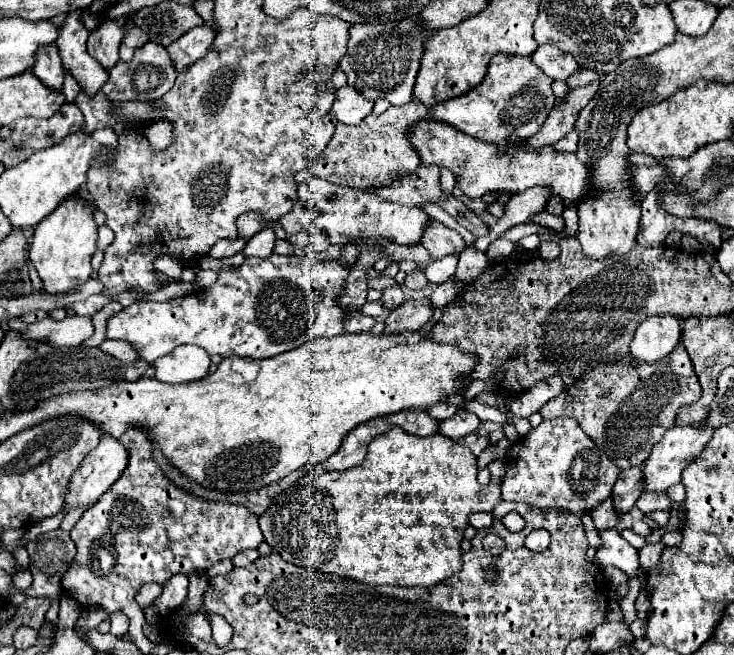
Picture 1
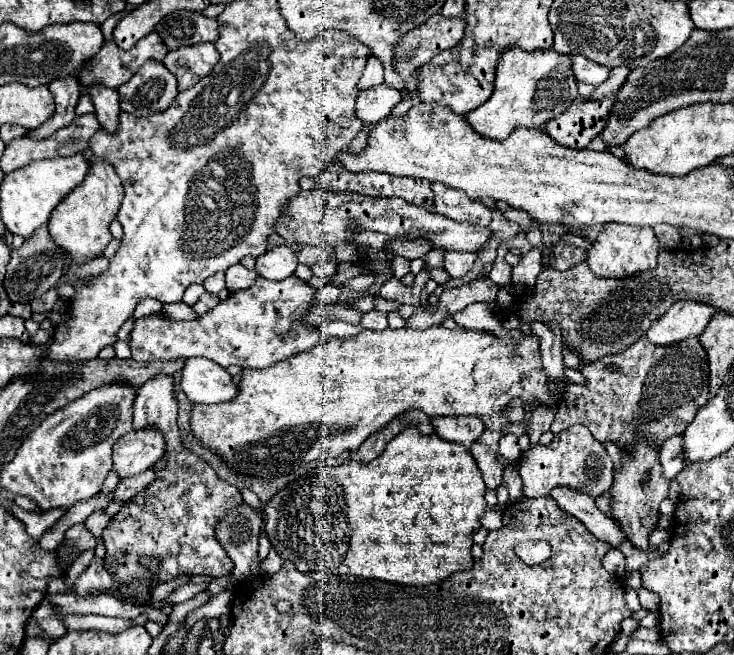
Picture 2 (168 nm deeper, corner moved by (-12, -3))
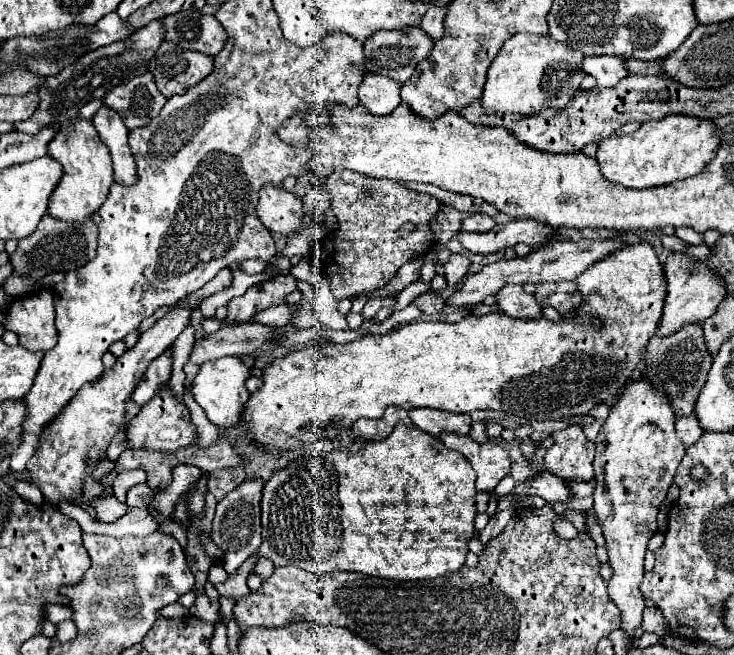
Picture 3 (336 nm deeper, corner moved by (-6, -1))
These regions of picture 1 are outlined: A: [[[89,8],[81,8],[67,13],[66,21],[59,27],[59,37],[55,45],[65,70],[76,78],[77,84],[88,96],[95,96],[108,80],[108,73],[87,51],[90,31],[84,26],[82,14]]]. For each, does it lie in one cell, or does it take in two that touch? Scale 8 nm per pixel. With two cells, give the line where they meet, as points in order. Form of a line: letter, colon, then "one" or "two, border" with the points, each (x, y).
A: one

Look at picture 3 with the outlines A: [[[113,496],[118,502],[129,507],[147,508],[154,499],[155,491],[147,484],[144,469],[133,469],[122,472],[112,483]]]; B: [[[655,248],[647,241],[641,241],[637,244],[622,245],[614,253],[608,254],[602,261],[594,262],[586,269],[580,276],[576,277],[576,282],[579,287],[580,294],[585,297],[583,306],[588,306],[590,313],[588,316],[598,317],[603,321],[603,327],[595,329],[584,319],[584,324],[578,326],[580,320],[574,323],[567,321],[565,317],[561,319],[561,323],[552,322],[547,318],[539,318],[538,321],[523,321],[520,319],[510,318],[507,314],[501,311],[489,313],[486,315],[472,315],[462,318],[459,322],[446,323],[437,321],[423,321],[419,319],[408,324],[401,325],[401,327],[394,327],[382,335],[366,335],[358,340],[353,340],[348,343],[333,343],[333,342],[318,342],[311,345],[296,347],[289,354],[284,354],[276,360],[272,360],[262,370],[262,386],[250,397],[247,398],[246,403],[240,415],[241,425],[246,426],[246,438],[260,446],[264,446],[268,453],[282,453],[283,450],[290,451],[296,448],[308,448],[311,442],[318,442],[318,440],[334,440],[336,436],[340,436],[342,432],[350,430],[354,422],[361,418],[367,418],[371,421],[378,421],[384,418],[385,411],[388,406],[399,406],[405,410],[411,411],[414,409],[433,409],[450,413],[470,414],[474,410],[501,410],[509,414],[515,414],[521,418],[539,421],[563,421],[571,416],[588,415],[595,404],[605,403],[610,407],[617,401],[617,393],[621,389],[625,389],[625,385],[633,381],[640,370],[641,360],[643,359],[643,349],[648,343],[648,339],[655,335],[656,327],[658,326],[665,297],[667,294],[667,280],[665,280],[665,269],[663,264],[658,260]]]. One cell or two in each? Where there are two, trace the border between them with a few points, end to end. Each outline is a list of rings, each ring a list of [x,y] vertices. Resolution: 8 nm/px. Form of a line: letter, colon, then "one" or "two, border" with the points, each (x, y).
A: two, border (146, 483), (136, 483), (125, 494), (125, 502)
B: one

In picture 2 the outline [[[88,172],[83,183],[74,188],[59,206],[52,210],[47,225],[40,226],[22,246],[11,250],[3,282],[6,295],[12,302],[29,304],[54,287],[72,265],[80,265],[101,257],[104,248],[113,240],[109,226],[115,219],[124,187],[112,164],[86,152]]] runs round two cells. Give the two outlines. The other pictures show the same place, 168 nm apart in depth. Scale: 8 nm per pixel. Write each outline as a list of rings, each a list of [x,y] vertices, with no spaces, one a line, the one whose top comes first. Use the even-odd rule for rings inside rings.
[[[86,152],[86,157],[88,172],[83,183],[74,188],[65,200],[52,210],[47,222],[48,230],[57,247],[61,247],[61,251],[65,251],[75,265],[101,257],[104,248],[113,240],[109,226],[124,199],[122,181],[112,164],[93,156],[91,152]]]
[[[48,225],[40,226],[30,238],[25,239],[22,246],[11,250],[11,260],[7,266],[3,282],[6,295],[12,302],[29,304],[54,287],[67,269],[74,265],[73,259],[57,247],[52,239]]]

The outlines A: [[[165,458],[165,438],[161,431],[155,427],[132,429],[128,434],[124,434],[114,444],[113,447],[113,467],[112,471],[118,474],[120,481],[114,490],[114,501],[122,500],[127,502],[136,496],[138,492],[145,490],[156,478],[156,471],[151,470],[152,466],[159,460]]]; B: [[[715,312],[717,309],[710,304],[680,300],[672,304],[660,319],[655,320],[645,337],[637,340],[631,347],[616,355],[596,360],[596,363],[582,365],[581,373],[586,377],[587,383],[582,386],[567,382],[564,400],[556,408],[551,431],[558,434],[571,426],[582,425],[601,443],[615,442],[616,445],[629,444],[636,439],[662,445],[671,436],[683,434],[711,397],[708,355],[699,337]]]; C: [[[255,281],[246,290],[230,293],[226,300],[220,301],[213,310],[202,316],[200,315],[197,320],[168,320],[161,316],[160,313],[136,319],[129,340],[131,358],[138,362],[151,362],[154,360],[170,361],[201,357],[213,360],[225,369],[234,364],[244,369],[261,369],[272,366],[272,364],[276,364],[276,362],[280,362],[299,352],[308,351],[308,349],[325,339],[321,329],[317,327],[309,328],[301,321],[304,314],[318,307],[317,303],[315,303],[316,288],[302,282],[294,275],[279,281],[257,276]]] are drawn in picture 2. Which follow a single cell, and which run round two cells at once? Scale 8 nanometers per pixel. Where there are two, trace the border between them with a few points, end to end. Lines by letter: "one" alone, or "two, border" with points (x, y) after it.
A: two, border (150, 469), (148, 468), (132, 476), (120, 479)
B: two, border (645, 337), (658, 345), (674, 343), (689, 336), (698, 337)
C: one

